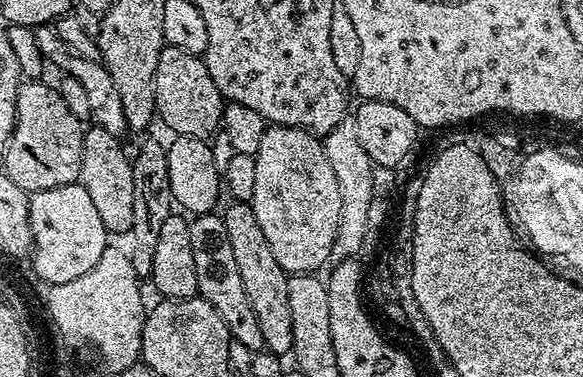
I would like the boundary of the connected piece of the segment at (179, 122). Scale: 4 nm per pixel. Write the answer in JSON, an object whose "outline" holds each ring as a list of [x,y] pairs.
{"outline":[[[166,45],[154,77],[154,106],[157,114],[176,134],[190,135],[193,139],[206,139],[219,130],[224,100],[216,81],[212,79],[205,62],[199,56],[189,55]]]}

